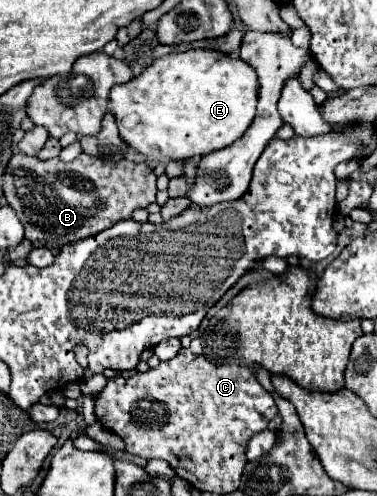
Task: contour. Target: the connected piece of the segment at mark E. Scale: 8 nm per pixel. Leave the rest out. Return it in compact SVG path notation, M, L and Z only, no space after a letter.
M188 49L156 59L138 77L116 85L110 109L122 139L150 159L184 161L240 139L256 117L258 77L250 63L214 49Z

